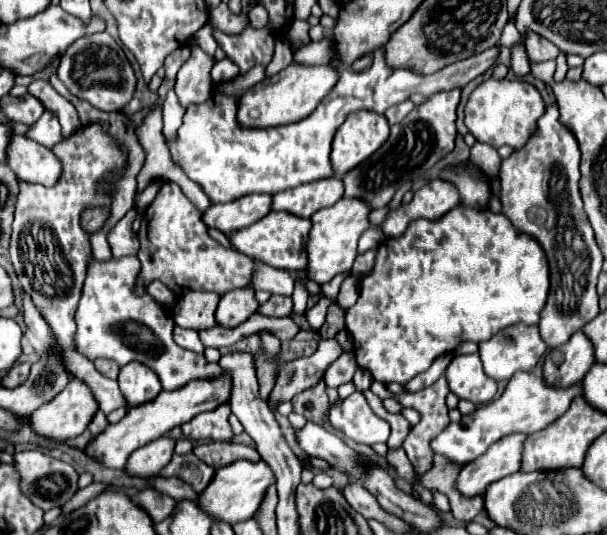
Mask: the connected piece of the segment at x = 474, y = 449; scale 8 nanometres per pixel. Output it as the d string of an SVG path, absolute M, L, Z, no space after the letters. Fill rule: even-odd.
M534 373L514 375L514 379L510 379L502 397L476 407L476 411L462 415L458 423L450 423L442 433L438 433L432 439L432 451L444 455L448 461L458 465L470 463L470 459L478 459L478 455L482 455L492 443L496 443L506 435L512 435L512 433L532 435L544 429L570 407L570 401L576 395L580 395L580 391L582 391L580 383L558 391L548 387L540 375L534 375Z

